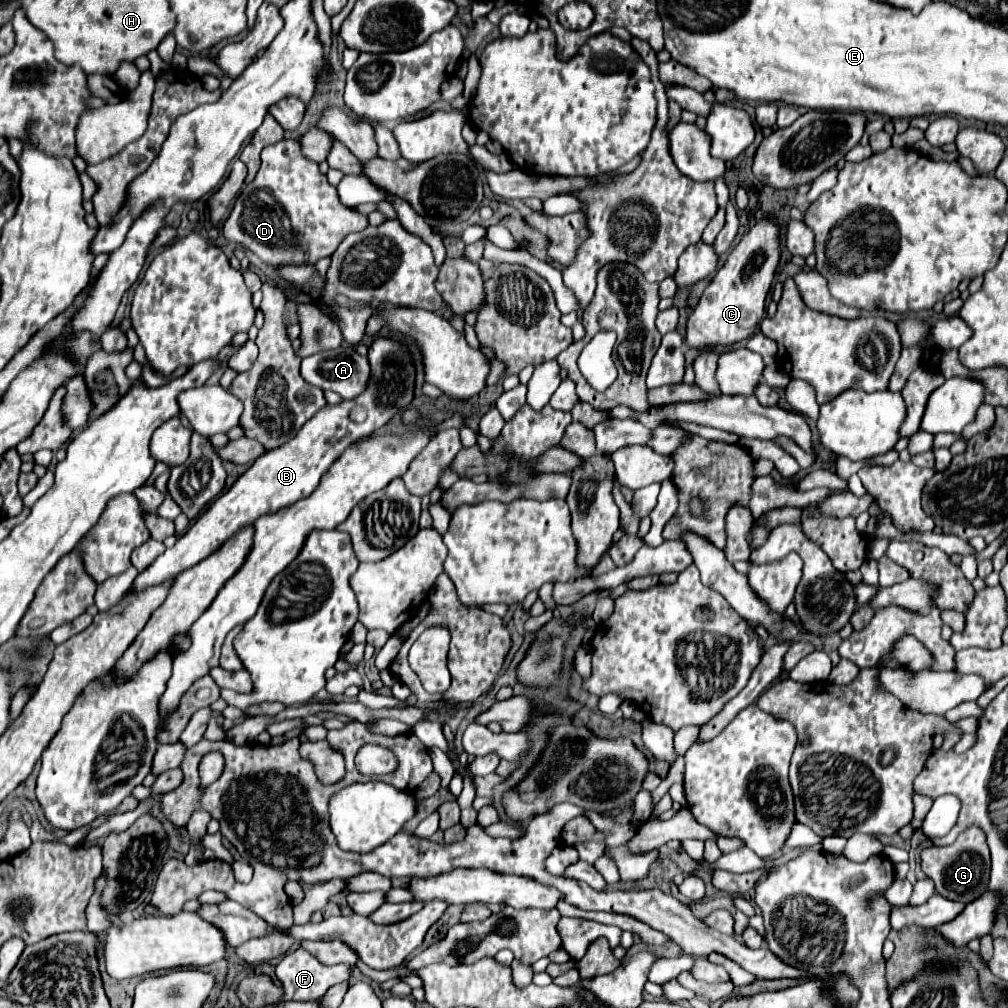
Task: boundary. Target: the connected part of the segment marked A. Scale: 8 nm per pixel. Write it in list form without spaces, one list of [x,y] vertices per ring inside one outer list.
[[[340,346],[304,358],[300,374],[312,386],[332,390],[342,398],[356,398],[366,388],[370,366],[352,346]]]

